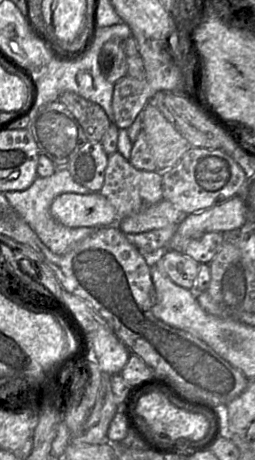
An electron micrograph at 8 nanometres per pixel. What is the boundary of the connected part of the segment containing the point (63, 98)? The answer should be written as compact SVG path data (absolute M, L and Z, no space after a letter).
M74 92L62 93L58 101L74 115L83 128L87 141L100 142L111 121L101 106Z

